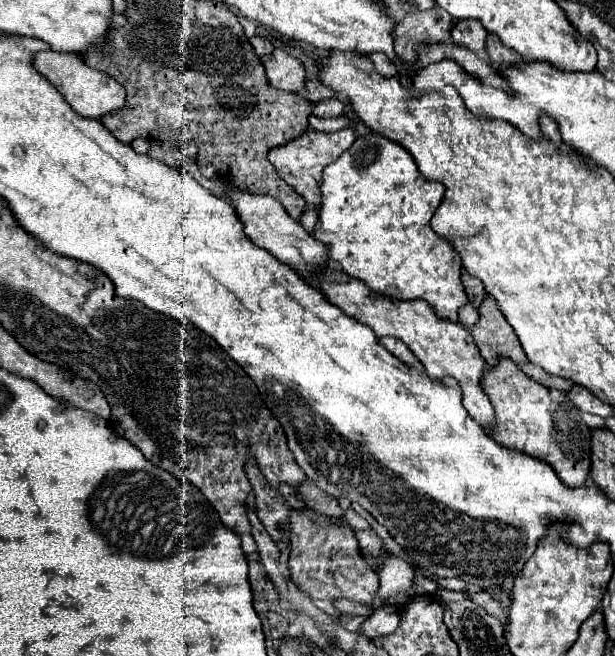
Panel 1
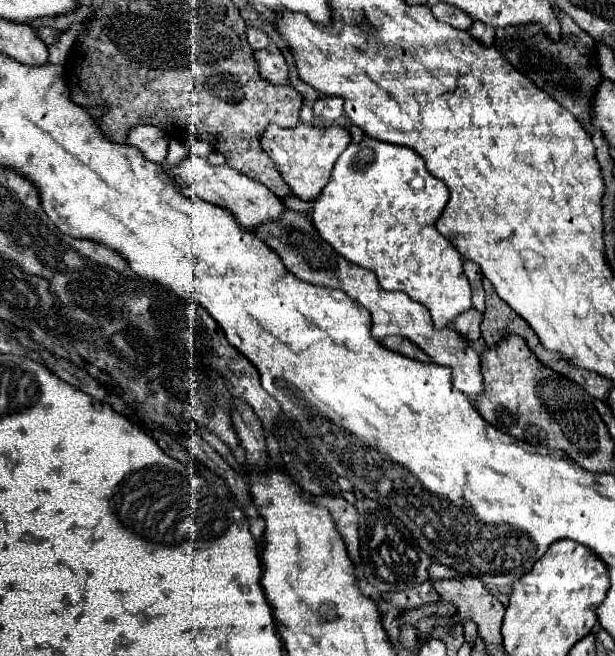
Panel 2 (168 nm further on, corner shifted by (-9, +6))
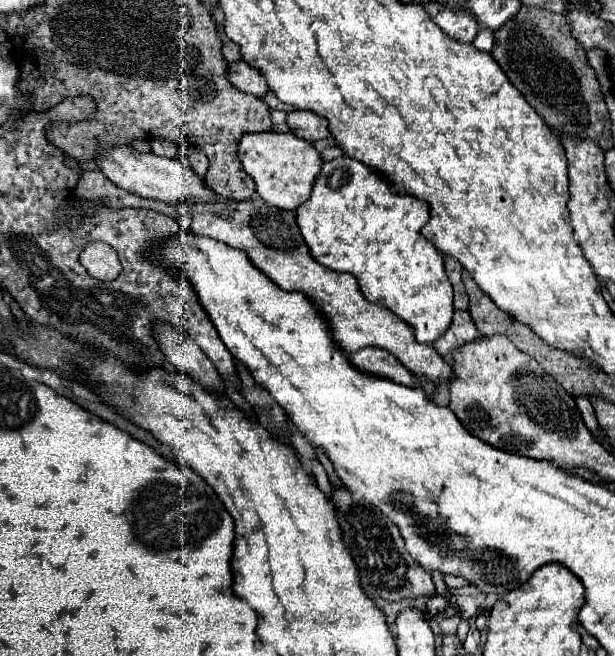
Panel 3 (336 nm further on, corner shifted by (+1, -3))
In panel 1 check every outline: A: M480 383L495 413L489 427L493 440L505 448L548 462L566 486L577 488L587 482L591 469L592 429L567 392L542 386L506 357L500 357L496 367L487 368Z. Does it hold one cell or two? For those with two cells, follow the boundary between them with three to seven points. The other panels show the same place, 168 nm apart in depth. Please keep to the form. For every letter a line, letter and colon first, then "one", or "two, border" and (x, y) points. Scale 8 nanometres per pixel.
A: one

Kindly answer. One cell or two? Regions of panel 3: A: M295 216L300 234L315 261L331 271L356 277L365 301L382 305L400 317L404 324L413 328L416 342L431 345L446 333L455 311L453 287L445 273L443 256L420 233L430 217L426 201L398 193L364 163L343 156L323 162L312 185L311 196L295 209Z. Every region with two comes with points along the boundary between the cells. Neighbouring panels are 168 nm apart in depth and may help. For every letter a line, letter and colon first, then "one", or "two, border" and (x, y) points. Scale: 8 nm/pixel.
A: one

